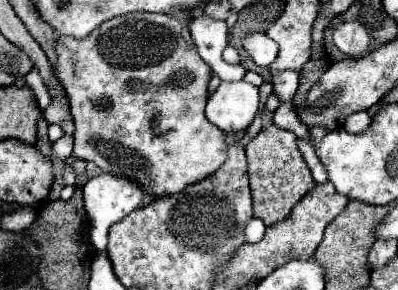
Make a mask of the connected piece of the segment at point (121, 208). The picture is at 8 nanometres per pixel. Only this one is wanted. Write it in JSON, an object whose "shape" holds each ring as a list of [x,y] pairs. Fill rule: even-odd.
{"shape":[[[100,173],[100,175],[90,177],[86,181],[86,185],[82,187],[82,193],[84,193],[84,207],[90,217],[90,241],[98,253],[106,253],[110,225],[122,221],[126,215],[130,215],[132,211],[142,207],[142,203],[148,197],[140,183],[136,183],[132,179],[128,181],[128,177],[118,177],[118,175],[110,175],[110,173]]]}

